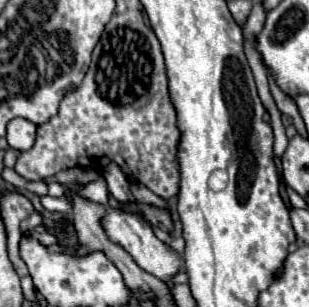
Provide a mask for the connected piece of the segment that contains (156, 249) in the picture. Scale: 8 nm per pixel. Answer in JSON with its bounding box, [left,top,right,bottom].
[102,209,182,285]

